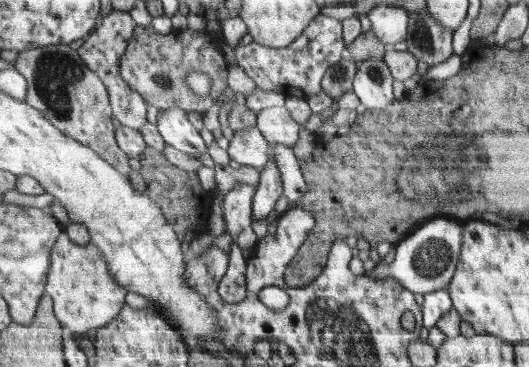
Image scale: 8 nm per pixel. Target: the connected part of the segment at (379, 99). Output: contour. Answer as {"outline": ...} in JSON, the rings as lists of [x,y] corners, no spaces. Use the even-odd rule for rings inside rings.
{"outline":[[[384,58],[370,59],[359,63],[354,92],[363,105],[373,110],[382,110],[396,100],[394,83],[395,79]]]}

